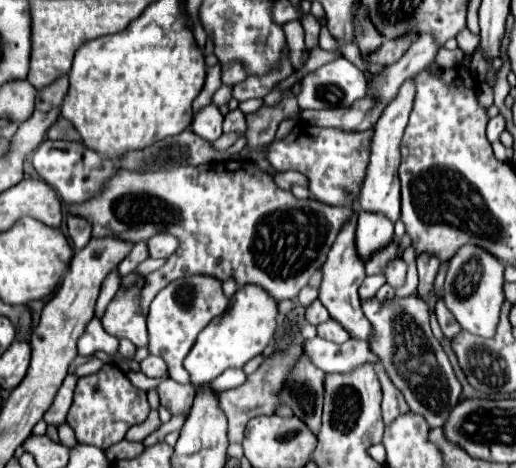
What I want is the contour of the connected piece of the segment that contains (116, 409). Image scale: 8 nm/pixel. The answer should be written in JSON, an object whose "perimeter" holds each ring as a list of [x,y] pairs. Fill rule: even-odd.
{"perimeter":[[[104,365],[98,373],[78,379],[78,385],[74,389],[74,401],[66,421],[74,429],[76,441],[108,449],[110,445],[122,441],[132,425],[144,423],[148,413],[150,405],[146,399],[146,391],[136,389],[118,365]]]}

